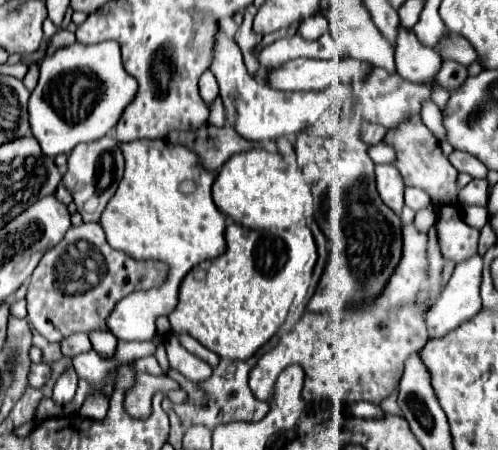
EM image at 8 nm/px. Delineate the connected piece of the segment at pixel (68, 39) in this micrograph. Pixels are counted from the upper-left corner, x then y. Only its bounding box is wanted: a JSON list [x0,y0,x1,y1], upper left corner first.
[48,30,76,54]

